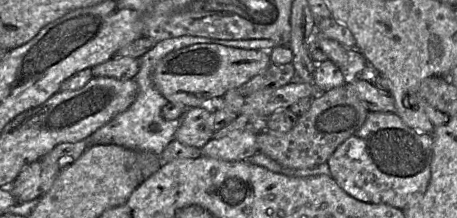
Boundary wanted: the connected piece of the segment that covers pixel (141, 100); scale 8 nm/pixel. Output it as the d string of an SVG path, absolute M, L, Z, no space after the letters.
M190 35L169 38L157 42L149 51L139 58L139 71L134 78L138 85L138 93L134 102L128 109L116 115L111 121L95 131L87 140L84 140L88 141L88 147L95 146L96 144L113 143L136 151L149 151L161 155L166 146L175 139L175 133L180 125L180 120L166 120L162 117L162 108L168 103L168 101L153 84L152 75L154 69L157 63L168 53L183 47L202 43L264 51L269 51L278 46L276 42L268 39L224 40Z

